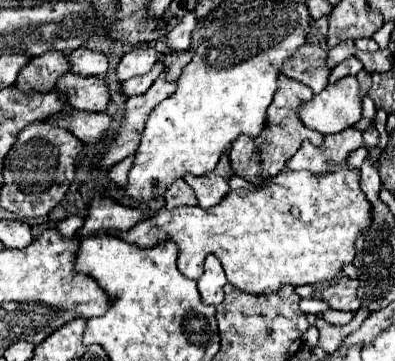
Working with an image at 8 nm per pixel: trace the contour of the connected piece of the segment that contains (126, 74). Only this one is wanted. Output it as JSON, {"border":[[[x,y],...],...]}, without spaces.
{"border":[[[136,47],[120,59],[116,69],[116,79],[122,83],[130,77],[144,75],[152,69],[156,61],[158,61],[158,53],[152,47]]]}

